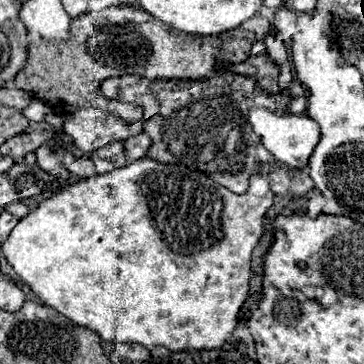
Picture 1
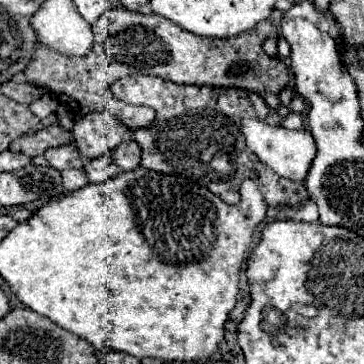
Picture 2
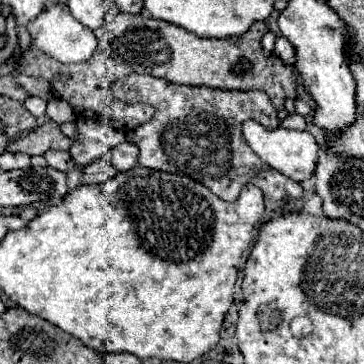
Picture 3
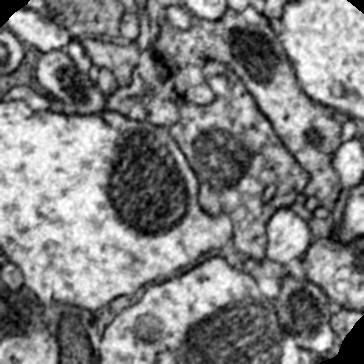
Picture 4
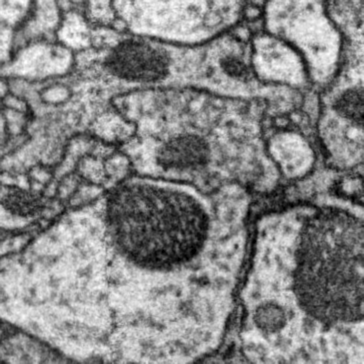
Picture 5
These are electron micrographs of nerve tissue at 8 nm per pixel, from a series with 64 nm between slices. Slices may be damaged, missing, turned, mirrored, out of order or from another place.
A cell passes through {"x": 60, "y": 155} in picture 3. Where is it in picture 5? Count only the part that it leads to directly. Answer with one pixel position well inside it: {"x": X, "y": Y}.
{"x": 43, "y": 174}

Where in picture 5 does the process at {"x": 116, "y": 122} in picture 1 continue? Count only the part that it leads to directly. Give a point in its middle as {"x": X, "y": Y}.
{"x": 71, "y": 184}

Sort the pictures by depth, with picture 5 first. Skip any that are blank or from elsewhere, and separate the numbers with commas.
5, 4, 3, 2, 1

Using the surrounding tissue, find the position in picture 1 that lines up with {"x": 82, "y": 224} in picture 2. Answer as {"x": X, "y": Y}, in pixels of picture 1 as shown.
{"x": 89, "y": 216}

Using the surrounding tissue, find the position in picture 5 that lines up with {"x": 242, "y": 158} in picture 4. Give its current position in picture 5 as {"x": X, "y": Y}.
{"x": 202, "y": 138}

